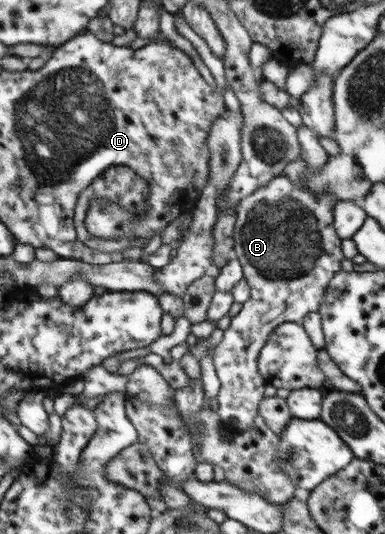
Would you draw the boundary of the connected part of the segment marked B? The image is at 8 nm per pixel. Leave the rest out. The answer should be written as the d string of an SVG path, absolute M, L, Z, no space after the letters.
M284 173L269 180L250 196L241 199L236 208L233 254L243 268L244 279L251 288L251 297L242 303L238 314L231 318L223 339L212 352L212 361L220 381L216 397L222 422L234 430L245 430L255 423L259 403L265 397L265 379L258 370L258 356L271 332L286 322L298 322L311 312L317 312L325 300L330 282L341 270L344 259L342 239L334 229L334 208L338 198L333 192L311 192Z

